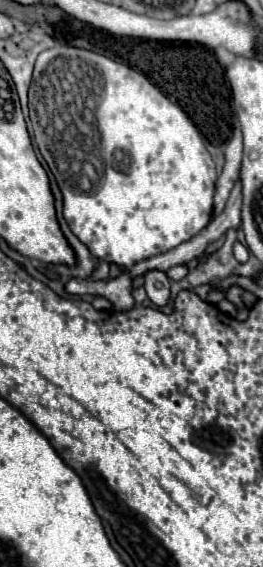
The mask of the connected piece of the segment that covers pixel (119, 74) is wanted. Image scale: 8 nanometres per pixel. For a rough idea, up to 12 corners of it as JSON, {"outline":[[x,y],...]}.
{"outline":[[71,45],[29,89],[63,217],[131,269],[211,221],[215,163],[143,73]]}

